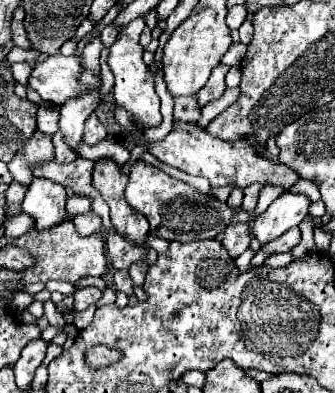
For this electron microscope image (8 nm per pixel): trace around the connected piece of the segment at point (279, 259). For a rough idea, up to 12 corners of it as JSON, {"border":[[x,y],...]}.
{"border":[[273,254],[263,262],[267,268],[281,268],[293,262],[291,254]]}

